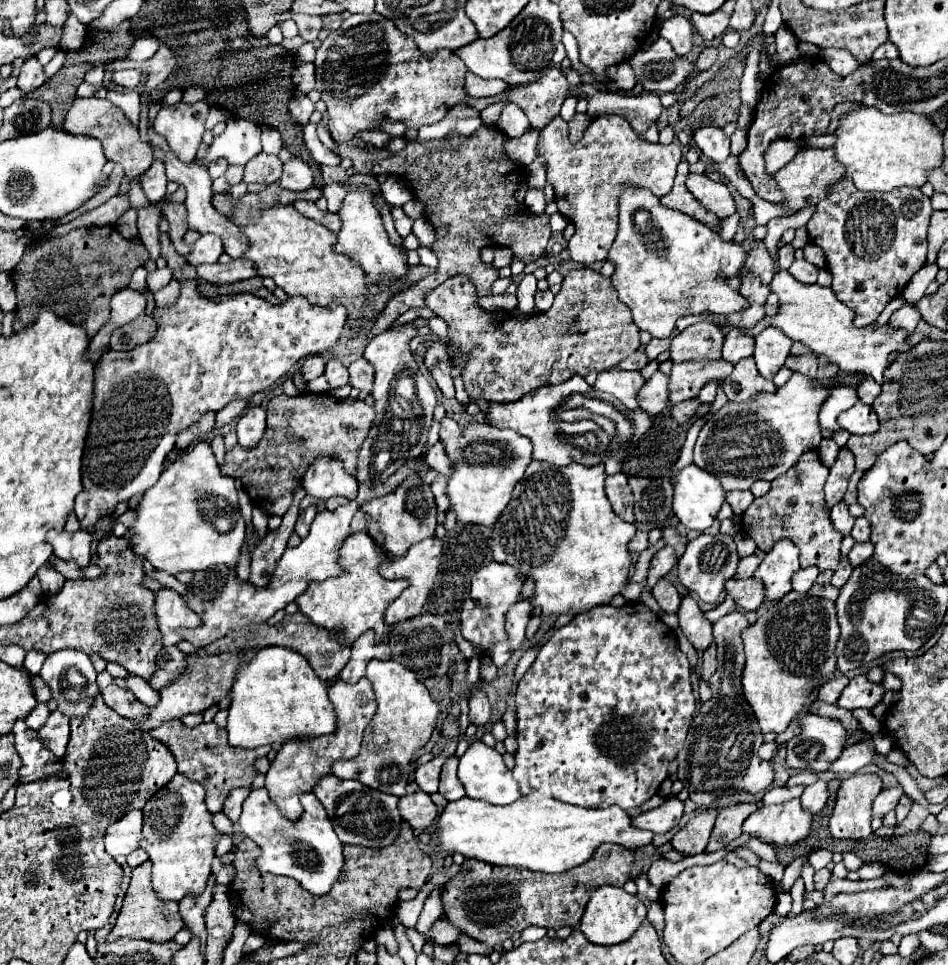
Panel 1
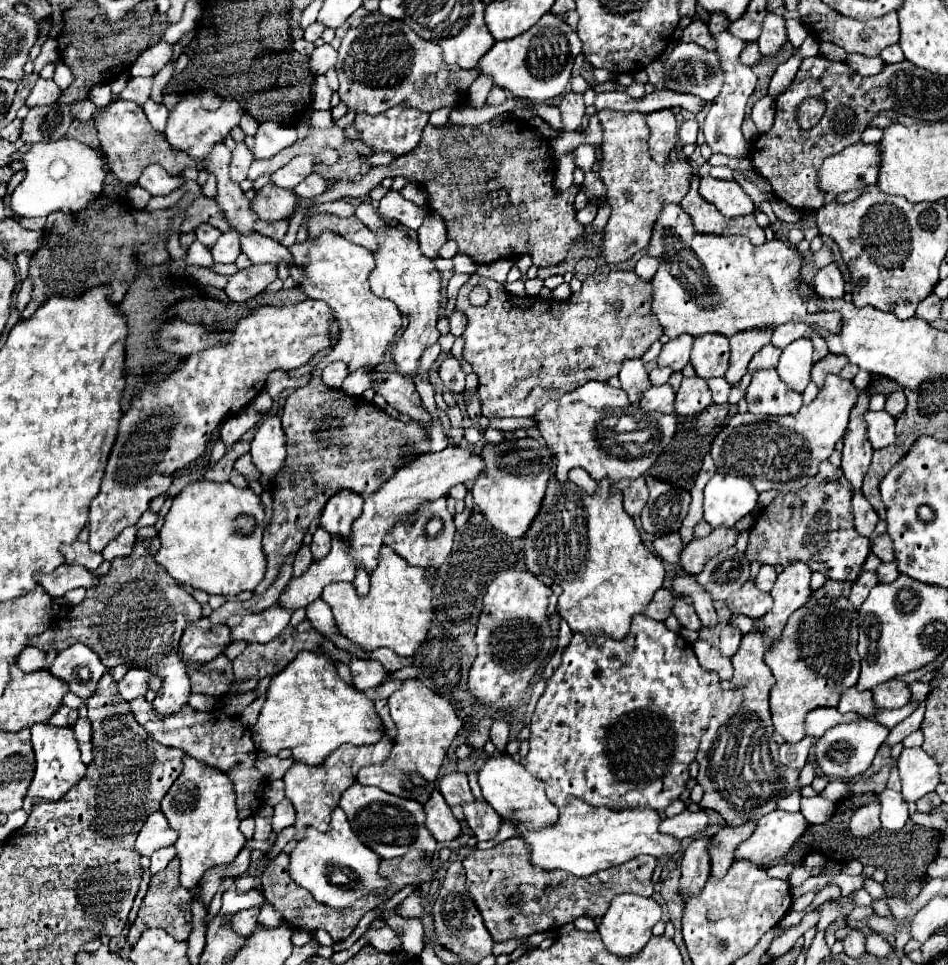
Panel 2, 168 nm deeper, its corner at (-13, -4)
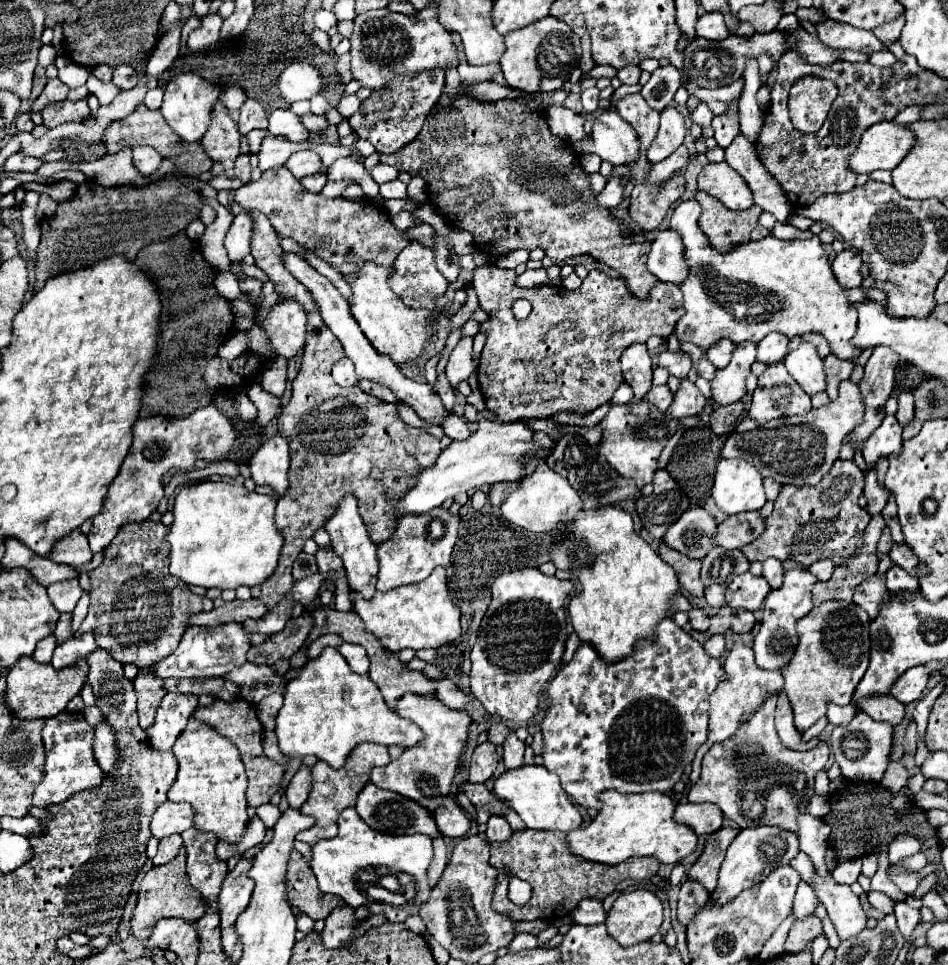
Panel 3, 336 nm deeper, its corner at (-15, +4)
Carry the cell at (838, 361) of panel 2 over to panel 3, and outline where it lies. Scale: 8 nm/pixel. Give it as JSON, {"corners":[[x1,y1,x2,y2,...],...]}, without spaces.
{"corners":[[828,355,824,359,824,367,826,367,826,375,828,375,828,397,830,401,834,401,838,397,838,385,846,379,850,379,854,363,852,361,842,361,836,355]]}

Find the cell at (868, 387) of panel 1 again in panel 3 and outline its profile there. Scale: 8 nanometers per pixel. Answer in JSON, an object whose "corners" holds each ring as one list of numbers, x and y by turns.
{"corners":[[902,393,898,397,898,413,896,413,896,419,902,427,906,427,912,419,914,419,914,399,910,393]]}

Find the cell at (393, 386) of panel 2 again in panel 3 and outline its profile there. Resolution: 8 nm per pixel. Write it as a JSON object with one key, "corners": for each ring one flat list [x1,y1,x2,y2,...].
{"corners":[[450,415,450,417,444,421,442,429,444,429,444,433,446,433,450,439,454,439,454,441,466,441,466,439,470,437,470,429,468,429,466,421,464,421,462,417,458,417,458,415]]}

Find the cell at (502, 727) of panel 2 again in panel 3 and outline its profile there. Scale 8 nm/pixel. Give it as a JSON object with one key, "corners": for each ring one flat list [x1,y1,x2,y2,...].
{"corners":[[510,733,510,737,504,741,504,765,506,769,518,769,518,767,524,767,524,749,526,745,514,735]]}

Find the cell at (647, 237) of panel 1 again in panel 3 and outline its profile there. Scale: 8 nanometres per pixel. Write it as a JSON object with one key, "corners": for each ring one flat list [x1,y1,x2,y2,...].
{"corners":[[694,199,680,201,670,221,670,229,682,233,690,263,690,275,680,285,686,315,676,325,678,341,690,341,708,351,724,337,734,343,742,343,744,337,760,343,770,331,780,331,788,339,820,333,836,357,846,361,860,357,862,349,852,343,856,335,856,309,852,305,868,301,868,295,862,287,856,287,856,293,840,287,832,273,828,251,816,235,804,241,782,241,769,235,762,241,736,247,730,253,718,253,708,247,708,239,704,239,698,227,698,205]]}

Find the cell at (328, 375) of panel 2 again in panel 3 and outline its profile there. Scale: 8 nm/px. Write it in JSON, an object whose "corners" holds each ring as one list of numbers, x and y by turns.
{"corners":[[348,357,340,359,340,363,334,365,332,377,334,377,334,381,336,381,340,387,350,387,350,385,356,385,356,383,360,381,360,377,358,377,356,371,354,371,354,363,352,363]]}

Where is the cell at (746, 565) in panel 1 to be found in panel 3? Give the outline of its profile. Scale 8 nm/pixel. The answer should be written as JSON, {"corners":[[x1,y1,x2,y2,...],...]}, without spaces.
{"corners":[[766,559,762,575,768,579,768,583,770,583,772,589,780,589,782,587,782,575,784,575,782,561,778,561,778,559]]}

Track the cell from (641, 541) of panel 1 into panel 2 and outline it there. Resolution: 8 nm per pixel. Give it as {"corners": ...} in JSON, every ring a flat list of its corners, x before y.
{"corners":[[670,533,666,537,658,537,658,539,654,539,652,545,654,545,656,555,662,561,668,561,668,563,676,563,678,561,678,553,684,549,684,543,680,541,678,533]]}

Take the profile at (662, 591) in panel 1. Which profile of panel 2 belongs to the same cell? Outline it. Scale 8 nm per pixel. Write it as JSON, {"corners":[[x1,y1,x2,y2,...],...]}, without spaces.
{"corners":[[674,597,672,613,676,615,676,619,680,621,682,627,686,627,686,629,694,629,694,631,700,629,700,619,698,619,694,607,692,607,690,603,684,601,684,597]]}

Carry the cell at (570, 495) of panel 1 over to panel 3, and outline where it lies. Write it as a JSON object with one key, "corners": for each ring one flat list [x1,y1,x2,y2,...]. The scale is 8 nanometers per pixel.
{"corners":[[598,507,580,511,576,519,562,527,566,537,552,545,550,557,556,569,566,569,582,585,582,593,570,601,570,621,584,643,590,643,606,663,626,659,640,639,652,639,656,625,672,615,672,599,680,593,676,571,660,559,660,555,634,531,632,517,620,507]]}

